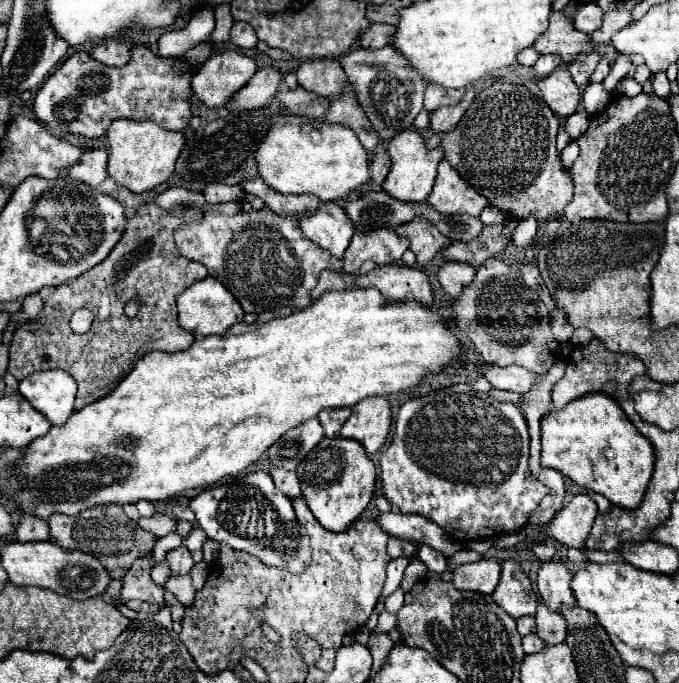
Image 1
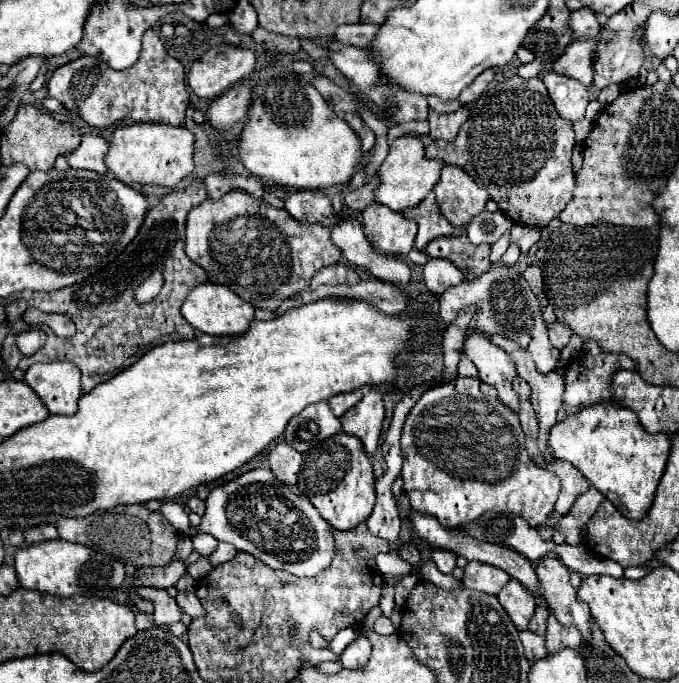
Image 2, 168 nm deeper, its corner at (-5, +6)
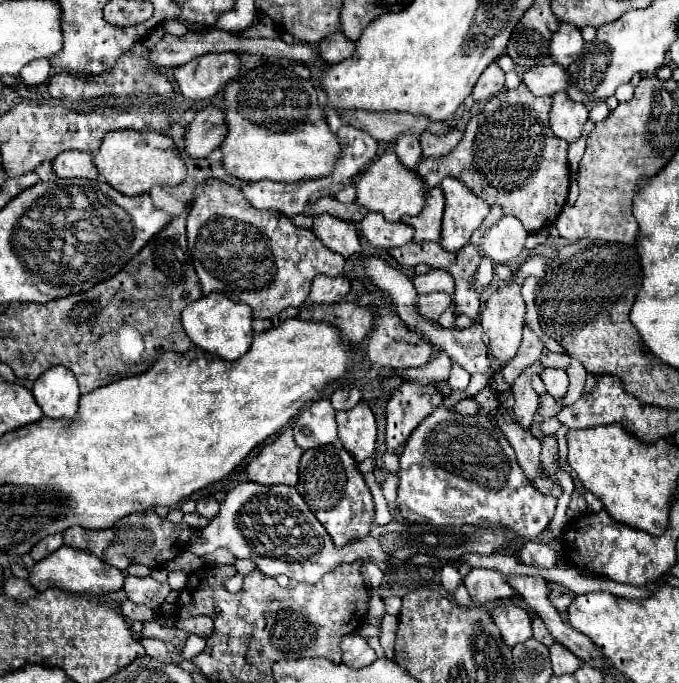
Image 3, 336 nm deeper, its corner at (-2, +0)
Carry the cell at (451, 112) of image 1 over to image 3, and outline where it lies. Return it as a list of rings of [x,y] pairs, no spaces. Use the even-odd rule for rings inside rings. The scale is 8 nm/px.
[[[449,128],[443,136],[437,136],[433,132],[423,132],[421,134],[421,148],[423,156],[445,156],[449,154],[461,140],[463,132],[457,128]]]

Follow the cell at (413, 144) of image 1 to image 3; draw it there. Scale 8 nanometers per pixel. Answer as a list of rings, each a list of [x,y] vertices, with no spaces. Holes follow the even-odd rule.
[[[393,148],[383,152],[365,172],[361,172],[357,180],[357,204],[367,208],[369,212],[379,212],[387,222],[397,222],[403,216],[417,216],[425,206],[427,184],[415,170],[409,170],[401,164],[399,156]]]

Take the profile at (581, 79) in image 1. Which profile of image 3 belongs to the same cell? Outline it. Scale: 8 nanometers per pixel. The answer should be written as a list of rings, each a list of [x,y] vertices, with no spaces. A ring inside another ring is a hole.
[[[549,64],[549,66],[535,66],[527,72],[523,72],[523,82],[529,86],[533,94],[551,96],[555,92],[567,90],[567,70],[561,64]]]

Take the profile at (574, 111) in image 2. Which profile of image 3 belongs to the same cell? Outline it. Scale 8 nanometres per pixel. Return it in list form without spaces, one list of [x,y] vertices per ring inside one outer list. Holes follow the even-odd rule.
[[[565,92],[551,96],[553,106],[549,114],[549,124],[555,136],[573,142],[579,138],[583,124],[587,122],[587,108],[581,102],[573,102]]]

